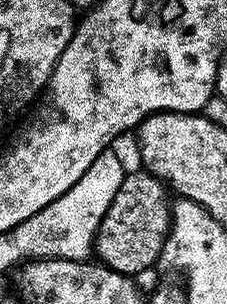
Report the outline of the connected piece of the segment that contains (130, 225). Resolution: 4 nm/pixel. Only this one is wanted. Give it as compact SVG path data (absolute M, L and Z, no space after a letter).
M129 170L114 201L99 216L95 258L111 271L133 277L140 277L143 271L157 266L168 240L168 230L172 228L172 203L168 195L169 188L148 171Z

